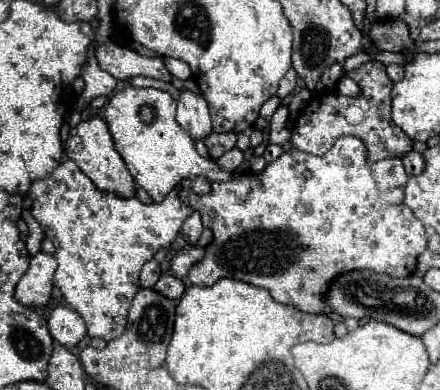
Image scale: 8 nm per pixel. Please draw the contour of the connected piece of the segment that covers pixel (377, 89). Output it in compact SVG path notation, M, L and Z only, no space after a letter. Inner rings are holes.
M369 61L357 69L345 71L345 77L351 77L361 87L361 93L355 97L345 97L333 91L333 93L315 97L295 123L295 129L291 135L293 147L305 153L313 153L313 155L325 155L339 137L353 135L365 143L369 157L373 161L389 159L389 157L403 157L409 151L413 151L413 139L403 135L403 131L399 131L399 127L395 127L391 119L393 81L387 77L385 65L381 61Z

